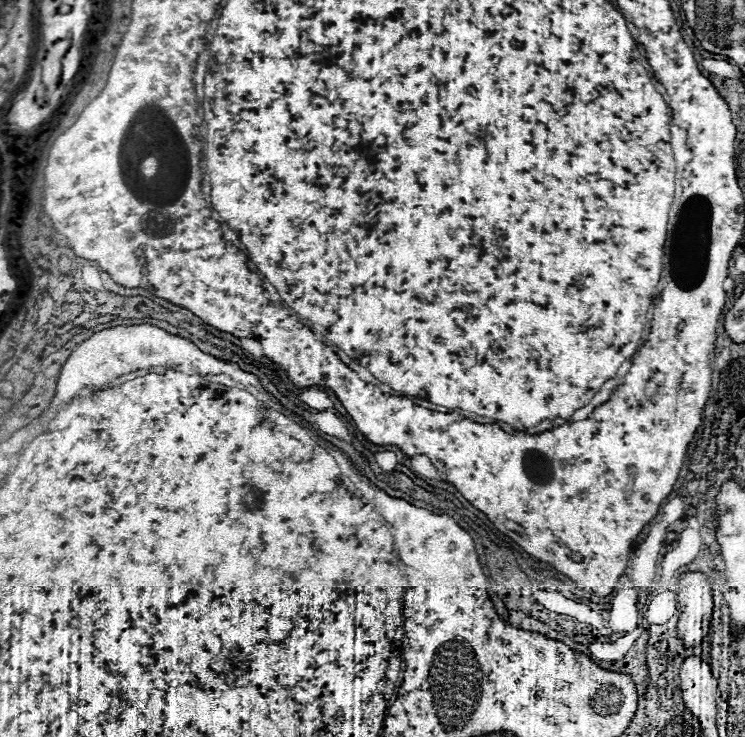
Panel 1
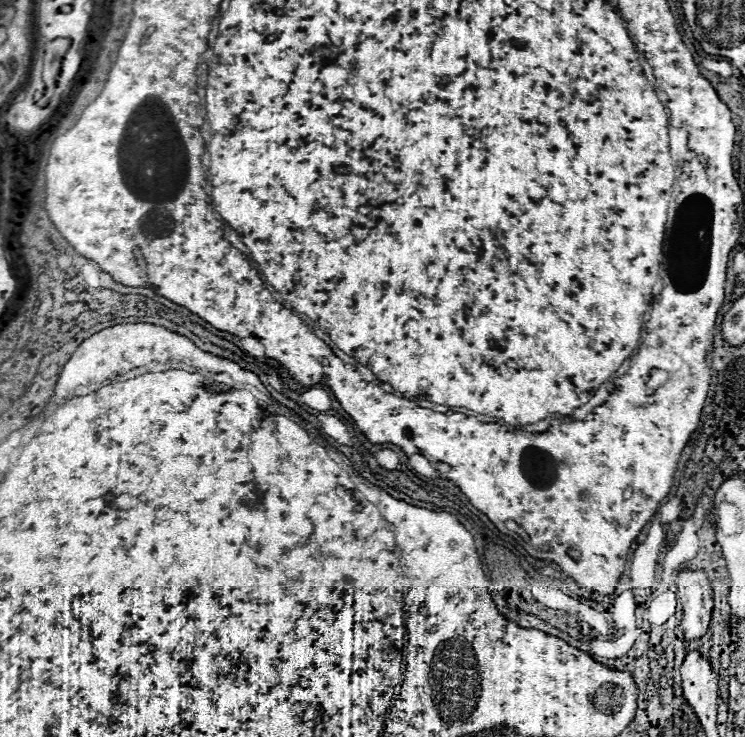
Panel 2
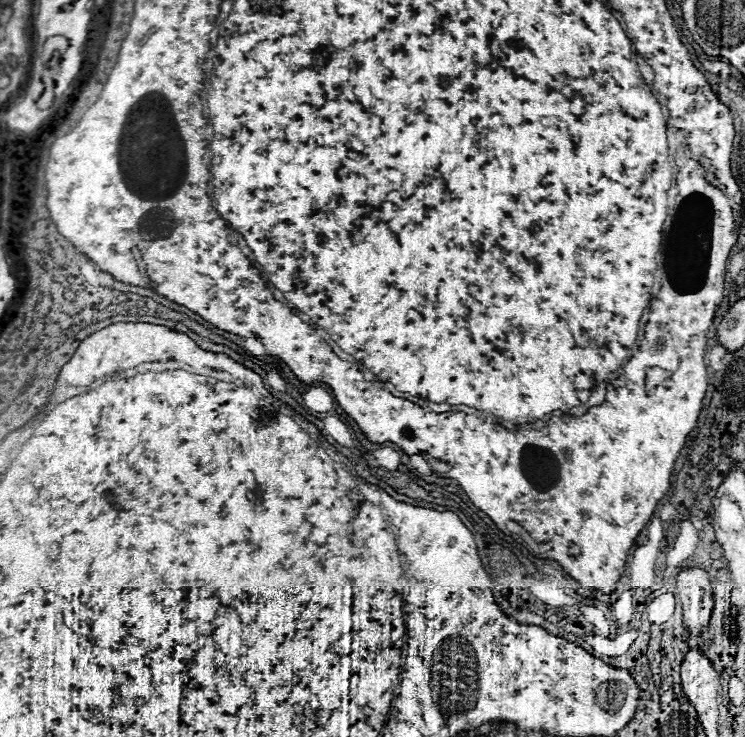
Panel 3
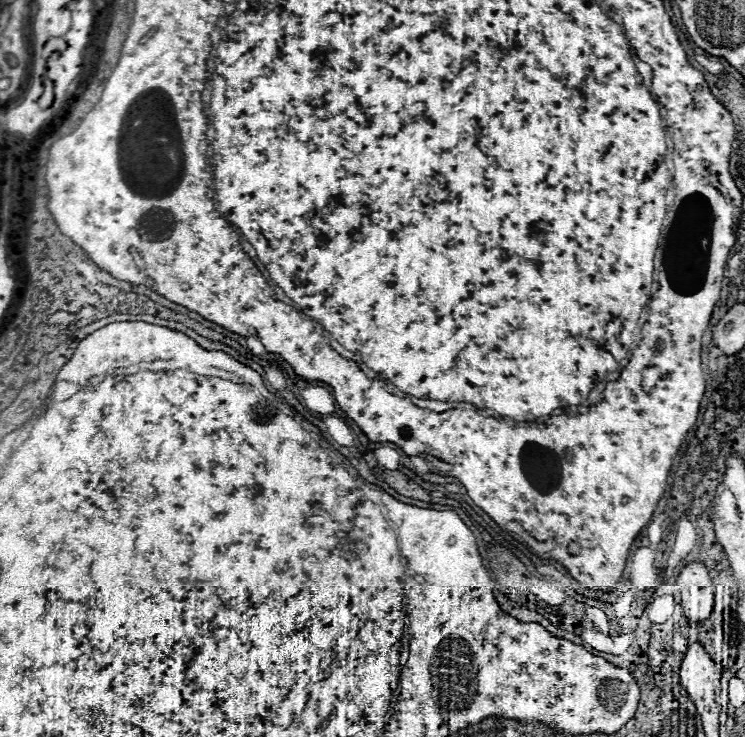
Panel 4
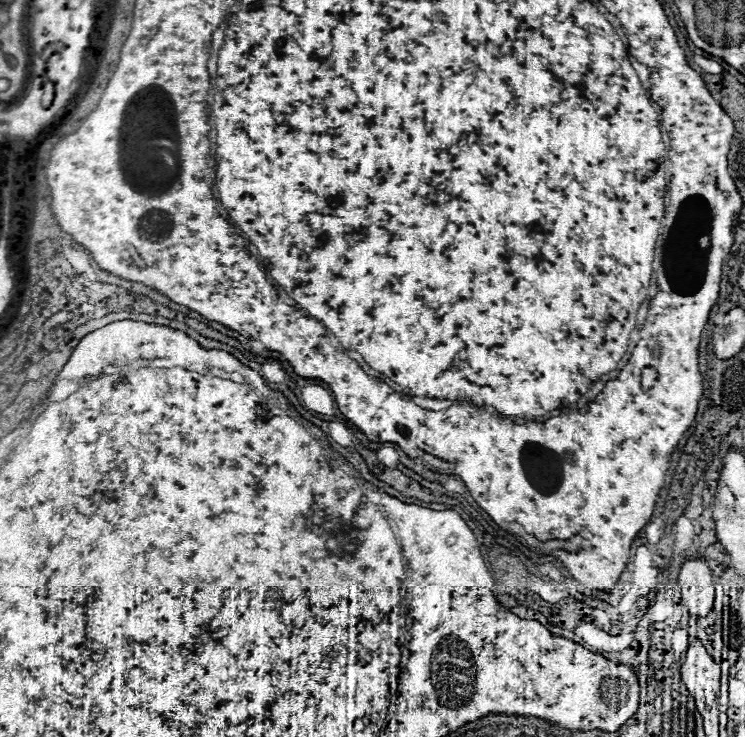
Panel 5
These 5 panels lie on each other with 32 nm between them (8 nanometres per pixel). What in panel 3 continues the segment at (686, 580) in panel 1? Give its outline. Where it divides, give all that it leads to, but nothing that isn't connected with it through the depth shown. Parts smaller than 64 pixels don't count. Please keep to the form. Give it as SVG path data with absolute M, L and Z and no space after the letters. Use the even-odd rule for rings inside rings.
M702 568L682 570L676 578L676 592L684 608L684 628L690 636L702 634L714 608L708 574Z

